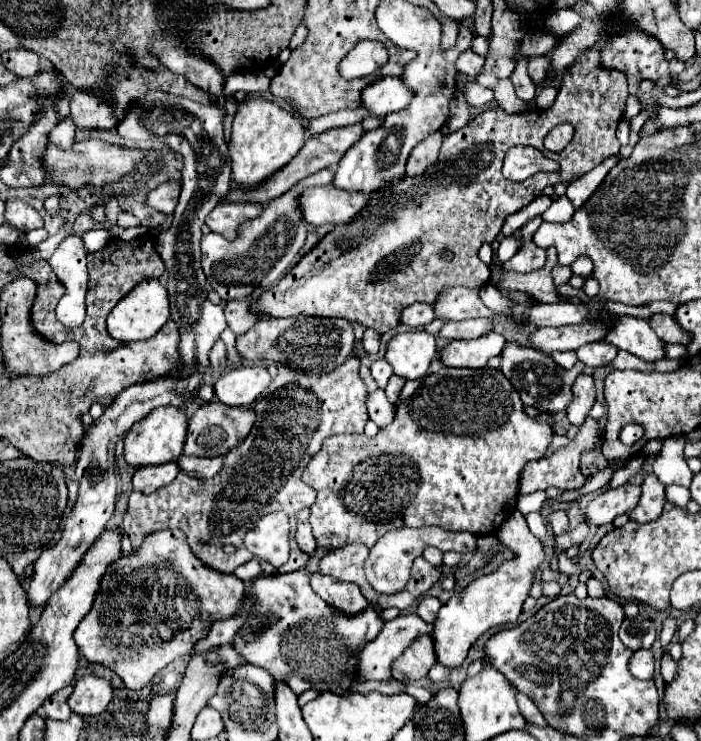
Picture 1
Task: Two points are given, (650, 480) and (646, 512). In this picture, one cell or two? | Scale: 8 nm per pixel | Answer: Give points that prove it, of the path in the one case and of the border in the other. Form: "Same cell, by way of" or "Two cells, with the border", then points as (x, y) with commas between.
Same cell, by way of (647, 507)

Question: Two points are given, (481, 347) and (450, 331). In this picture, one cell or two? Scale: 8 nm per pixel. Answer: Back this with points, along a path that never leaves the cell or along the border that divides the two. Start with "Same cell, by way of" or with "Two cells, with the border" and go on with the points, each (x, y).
Two cells, with the border (443, 343), (456, 340), (474, 339), (478, 336), (484, 335), (485, 333), (491, 332)

